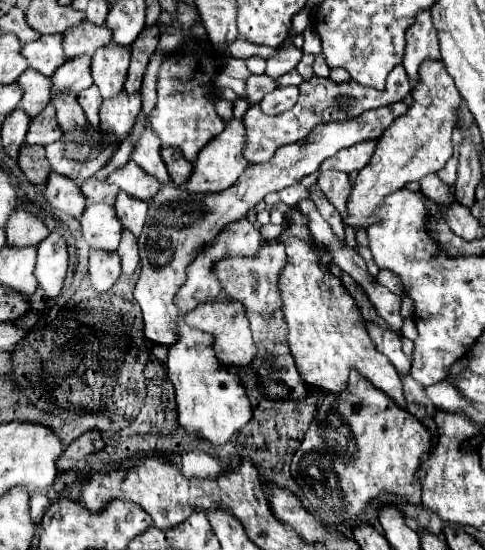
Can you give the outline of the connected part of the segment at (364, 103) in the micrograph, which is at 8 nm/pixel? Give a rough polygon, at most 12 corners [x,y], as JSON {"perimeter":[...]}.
{"perimeter":[[397,65],[383,91],[313,75],[293,109],[249,107],[243,155],[263,163],[313,127],[403,101]]}

